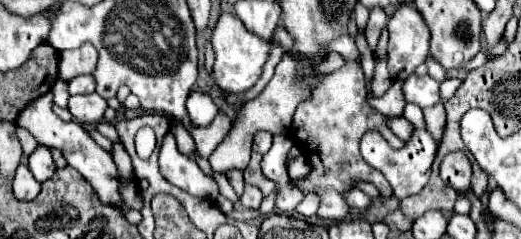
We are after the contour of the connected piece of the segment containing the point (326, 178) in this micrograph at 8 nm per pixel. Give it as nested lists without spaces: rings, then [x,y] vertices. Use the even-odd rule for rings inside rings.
[[[346,64],[344,68],[324,78],[314,78],[312,98],[302,102],[294,112],[292,138],[300,144],[300,148],[306,152],[312,164],[310,176],[298,182],[298,186],[304,194],[316,192],[322,198],[318,216],[330,218],[330,220],[346,218],[348,204],[340,202],[340,192],[348,190],[352,178],[372,182],[384,197],[393,195],[392,188],[388,180],[384,178],[384,174],[380,174],[380,170],[372,170],[372,166],[368,166],[364,158],[360,156],[358,142],[368,130],[380,132],[388,142],[398,142],[398,148],[404,146],[404,142],[398,136],[394,136],[390,128],[386,128],[384,116],[366,106],[366,86],[364,86],[364,74],[362,74],[360,64]]]

